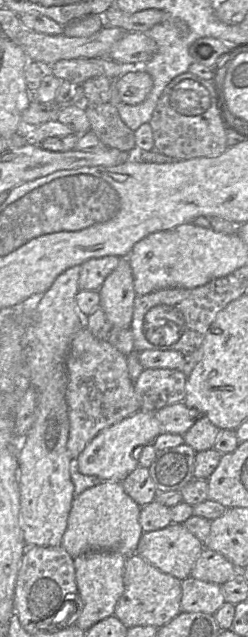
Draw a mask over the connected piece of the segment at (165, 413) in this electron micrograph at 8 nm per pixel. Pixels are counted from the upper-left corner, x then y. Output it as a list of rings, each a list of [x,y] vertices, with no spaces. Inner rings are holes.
[[[184,402],[165,406],[154,412],[160,422],[162,433],[173,433],[183,436],[196,422],[199,414]]]

